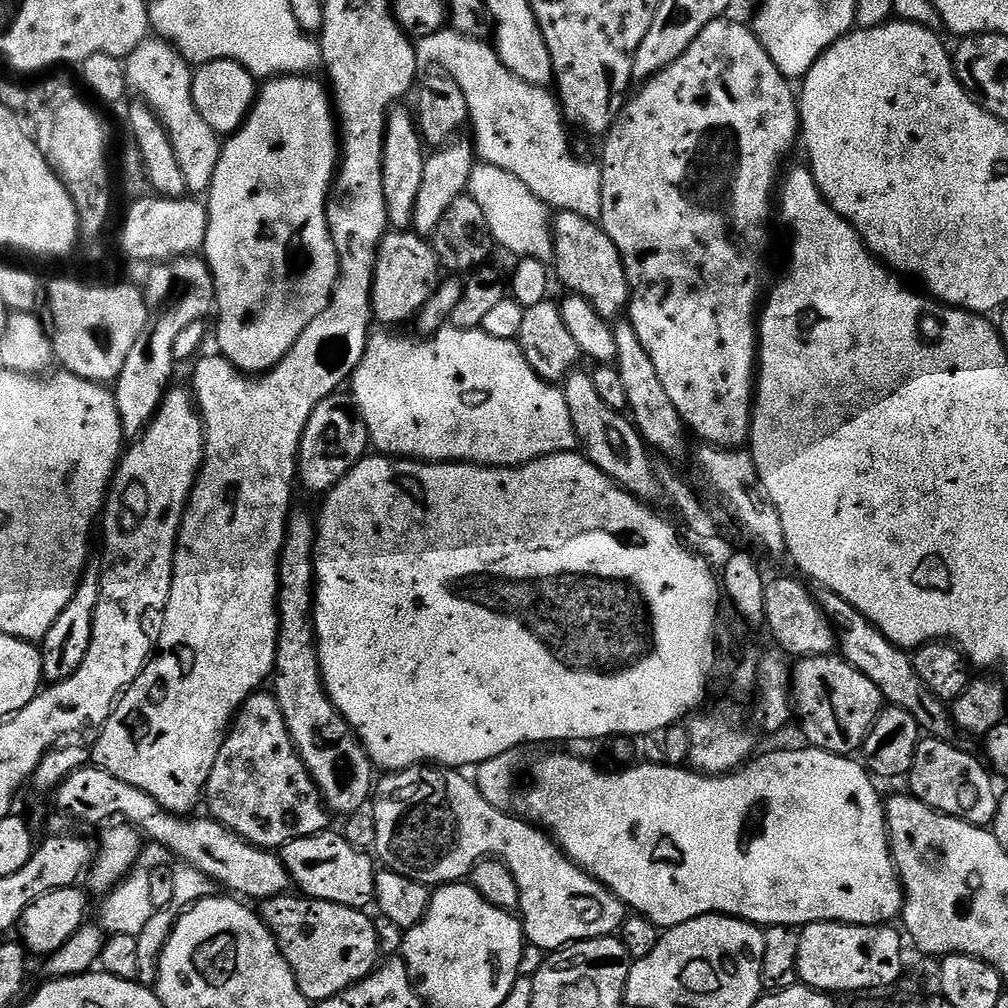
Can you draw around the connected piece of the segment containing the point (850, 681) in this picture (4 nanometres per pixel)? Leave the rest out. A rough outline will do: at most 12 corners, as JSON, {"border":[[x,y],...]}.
{"border":[[836,654],[805,656],[790,703],[813,748],[859,753],[886,704]]}

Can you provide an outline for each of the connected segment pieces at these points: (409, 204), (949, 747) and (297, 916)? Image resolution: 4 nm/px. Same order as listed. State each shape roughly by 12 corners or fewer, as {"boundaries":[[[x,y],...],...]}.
{"boundaries":[[[404,106],[384,131],[388,223],[412,228],[426,145]],[[921,739],[911,795],[967,824],[991,825],[997,781],[946,740]],[[303,894],[258,915],[308,1001],[381,963],[367,911]]]}

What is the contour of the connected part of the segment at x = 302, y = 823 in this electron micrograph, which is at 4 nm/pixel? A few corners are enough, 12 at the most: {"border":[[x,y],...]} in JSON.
{"border":[[271,691],[236,713],[206,804],[255,848],[329,827]]}

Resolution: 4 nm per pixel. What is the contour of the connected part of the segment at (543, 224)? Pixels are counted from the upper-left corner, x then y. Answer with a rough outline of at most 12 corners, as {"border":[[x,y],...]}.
{"border":[[473,165],[469,195],[493,243],[555,259],[552,210],[498,166]]}

